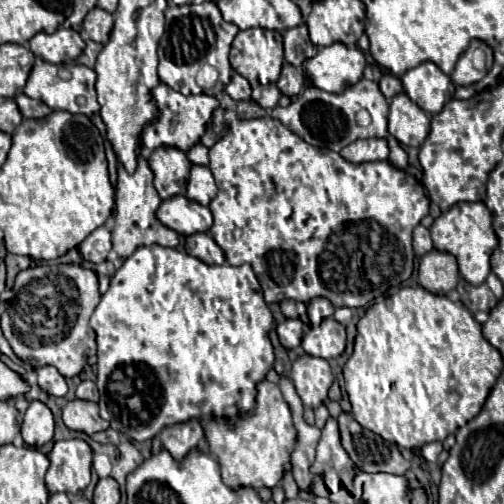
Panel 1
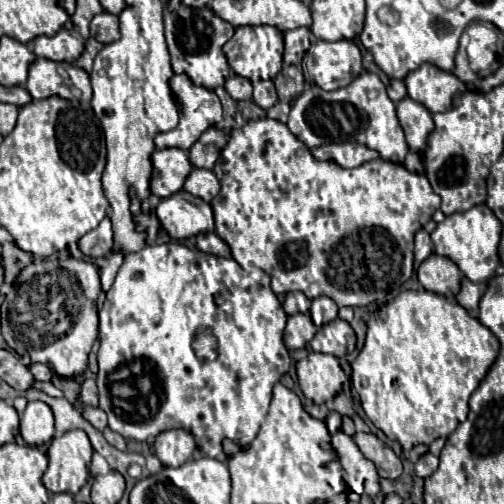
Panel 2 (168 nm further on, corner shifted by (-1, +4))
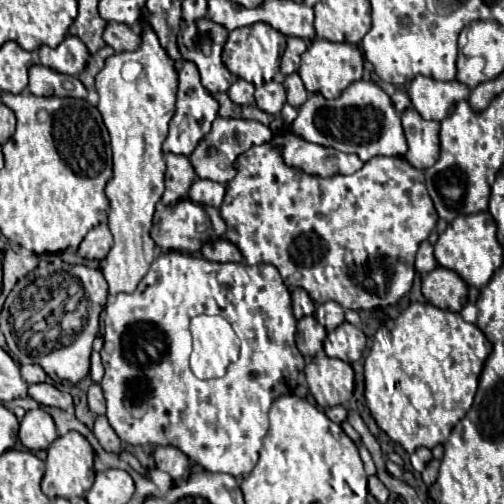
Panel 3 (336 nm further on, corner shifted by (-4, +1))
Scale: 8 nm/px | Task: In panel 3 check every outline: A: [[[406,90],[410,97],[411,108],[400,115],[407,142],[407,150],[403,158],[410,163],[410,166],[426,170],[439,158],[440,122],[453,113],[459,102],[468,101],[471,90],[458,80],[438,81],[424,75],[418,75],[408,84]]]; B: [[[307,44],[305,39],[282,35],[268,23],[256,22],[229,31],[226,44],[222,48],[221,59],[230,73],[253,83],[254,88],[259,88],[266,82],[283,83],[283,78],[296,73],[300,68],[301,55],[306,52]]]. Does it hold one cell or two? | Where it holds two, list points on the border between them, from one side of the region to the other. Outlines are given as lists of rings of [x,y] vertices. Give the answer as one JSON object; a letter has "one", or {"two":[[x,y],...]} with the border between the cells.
{"A":{"two":[[411,108],[413,107],[424,118],[439,122]]},"B":{"two":[[287,36],[286,43],[280,54],[278,67],[279,73],[283,77]]}}

